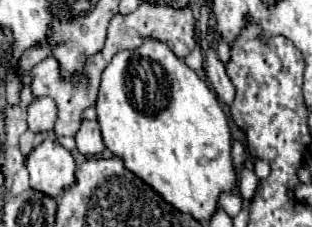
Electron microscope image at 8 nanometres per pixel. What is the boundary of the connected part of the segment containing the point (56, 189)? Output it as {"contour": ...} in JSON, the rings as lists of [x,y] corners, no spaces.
{"contour":[[[47,137],[37,145],[25,165],[31,175],[31,187],[49,197],[59,197],[75,183],[75,161],[53,137]]]}

